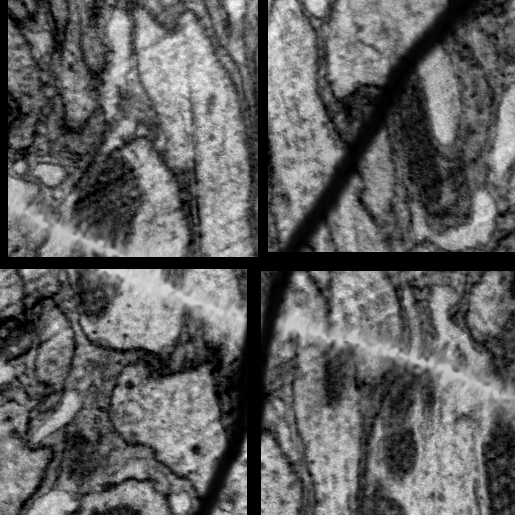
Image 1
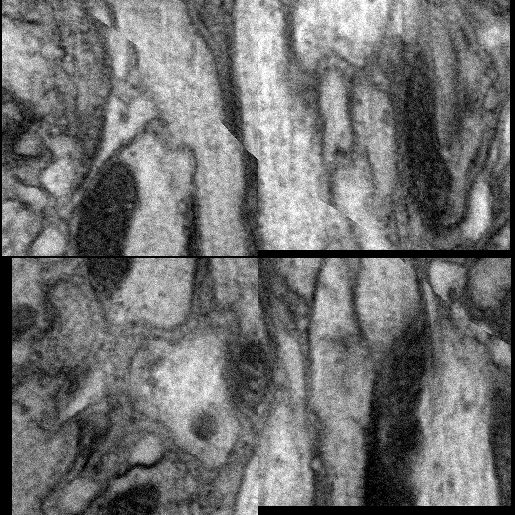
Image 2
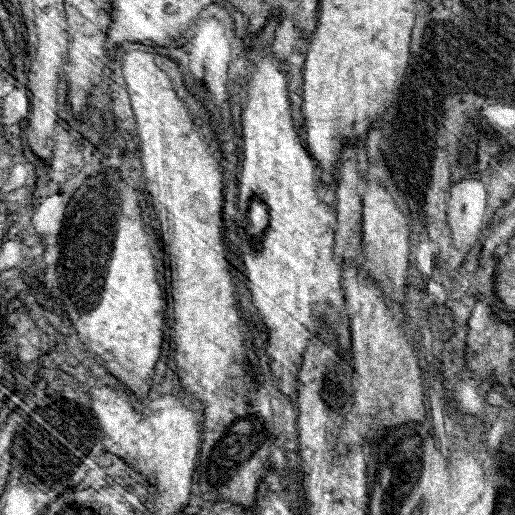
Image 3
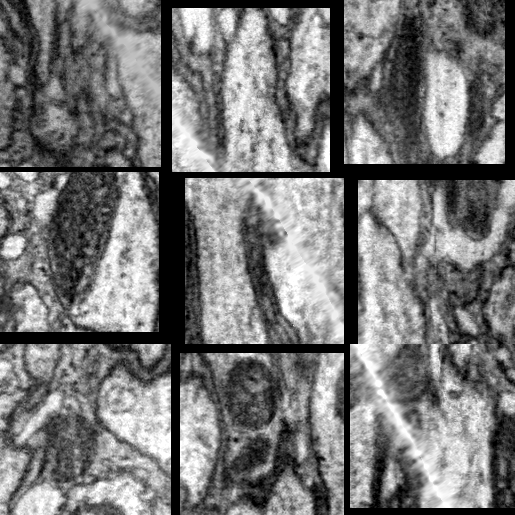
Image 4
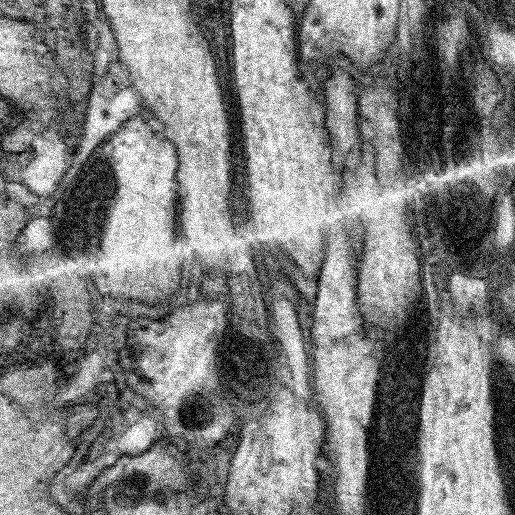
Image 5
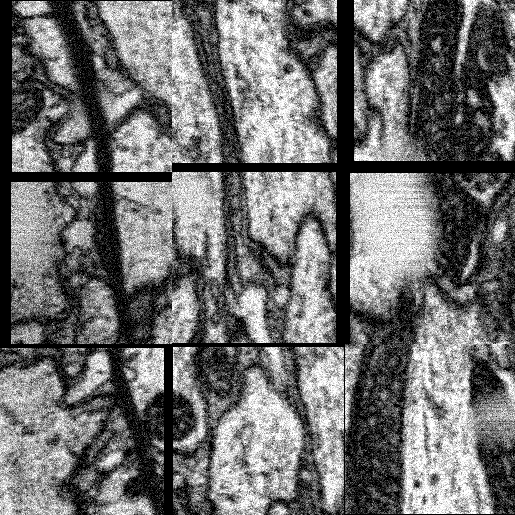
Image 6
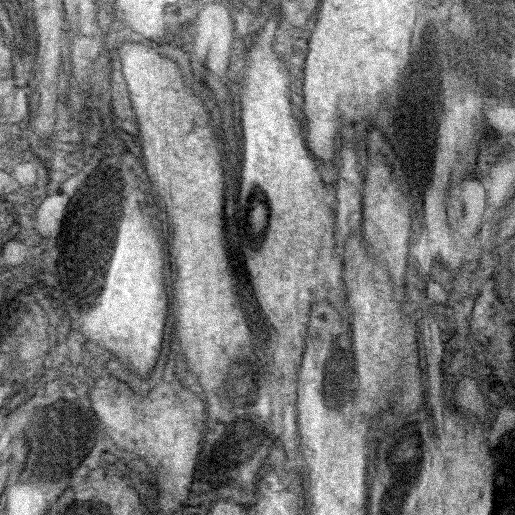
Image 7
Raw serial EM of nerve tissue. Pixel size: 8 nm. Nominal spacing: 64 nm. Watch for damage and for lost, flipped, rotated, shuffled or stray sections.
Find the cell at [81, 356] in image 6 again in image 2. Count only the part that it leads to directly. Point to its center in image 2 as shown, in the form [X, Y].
[76, 336]

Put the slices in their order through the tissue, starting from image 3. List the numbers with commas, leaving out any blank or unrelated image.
3, 7, 4, 1, 2, 5, 6

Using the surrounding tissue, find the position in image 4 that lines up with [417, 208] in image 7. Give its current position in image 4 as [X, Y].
[426, 209]

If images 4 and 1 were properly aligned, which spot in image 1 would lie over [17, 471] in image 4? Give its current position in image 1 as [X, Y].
[18, 482]

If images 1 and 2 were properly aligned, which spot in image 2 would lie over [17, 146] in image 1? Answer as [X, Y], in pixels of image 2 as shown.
[21, 152]

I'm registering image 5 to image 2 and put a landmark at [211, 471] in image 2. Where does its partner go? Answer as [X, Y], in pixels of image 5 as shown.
[199, 462]

